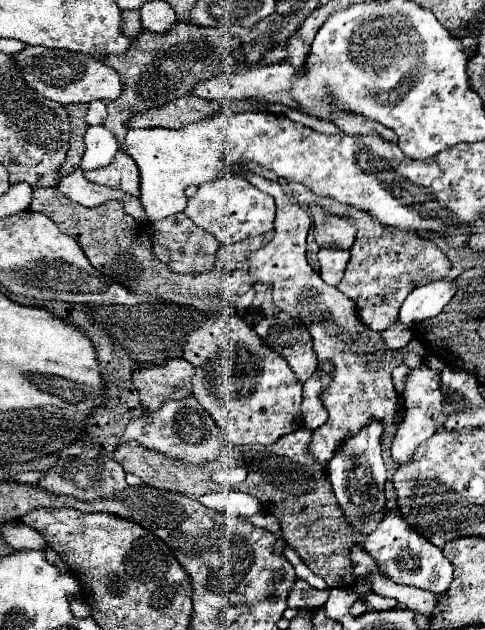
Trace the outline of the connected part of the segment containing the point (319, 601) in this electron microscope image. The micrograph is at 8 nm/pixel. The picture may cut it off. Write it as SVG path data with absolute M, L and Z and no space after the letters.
M298 578L296 584L292 586L290 590L290 596L288 596L288 606L290 608L298 608L298 610L318 610L326 604L328 600L328 590L316 590L312 588L306 580Z

